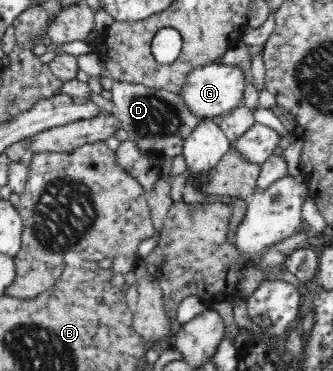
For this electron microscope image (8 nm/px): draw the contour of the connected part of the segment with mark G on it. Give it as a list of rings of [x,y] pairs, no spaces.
[[[225,62],[207,63],[196,66],[187,73],[178,95],[182,96],[181,100],[191,114],[197,118],[211,118],[237,107],[239,98],[244,96],[245,83],[244,72],[240,68],[229,66]]]

